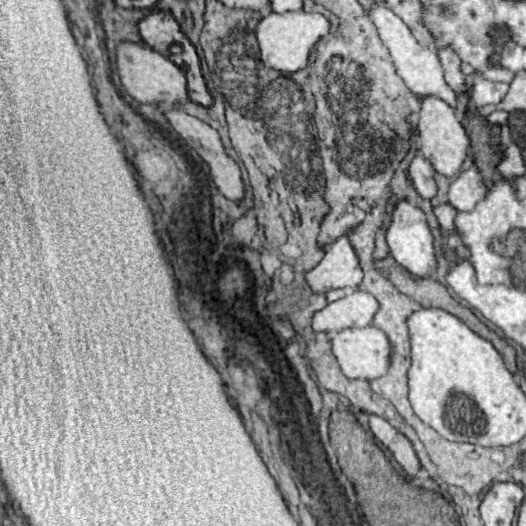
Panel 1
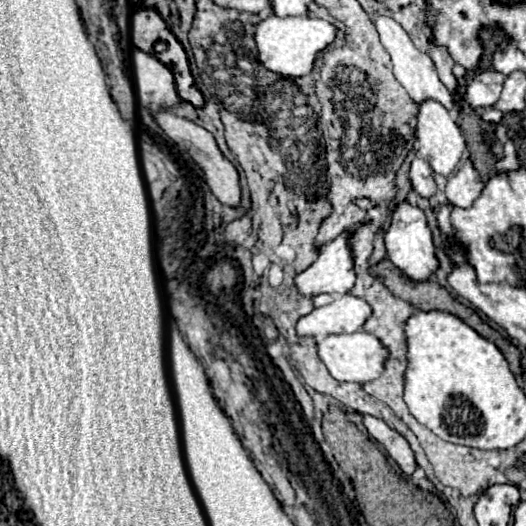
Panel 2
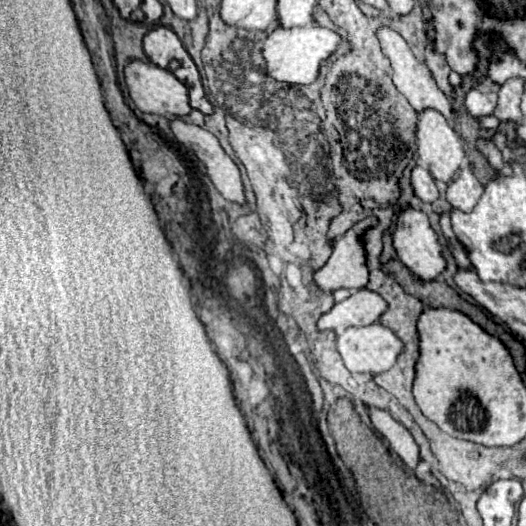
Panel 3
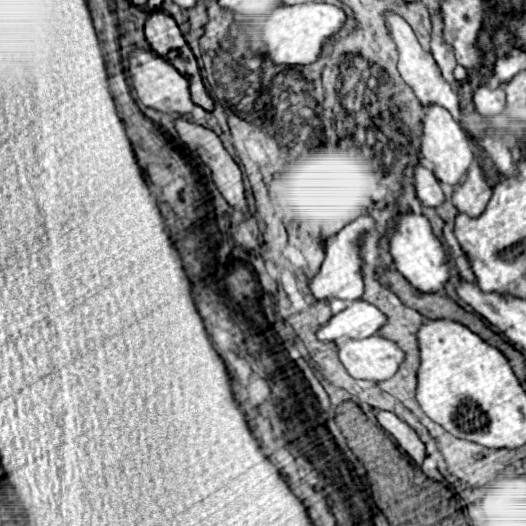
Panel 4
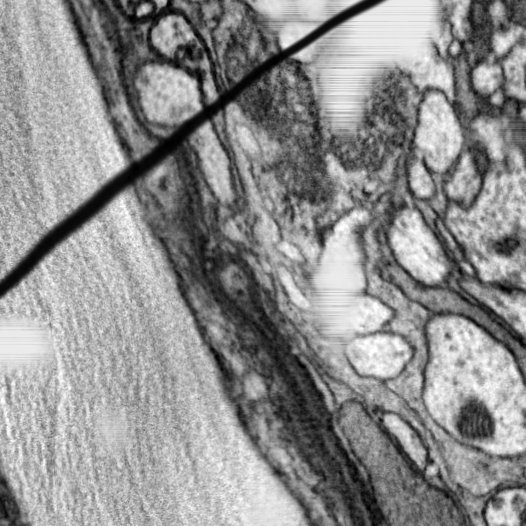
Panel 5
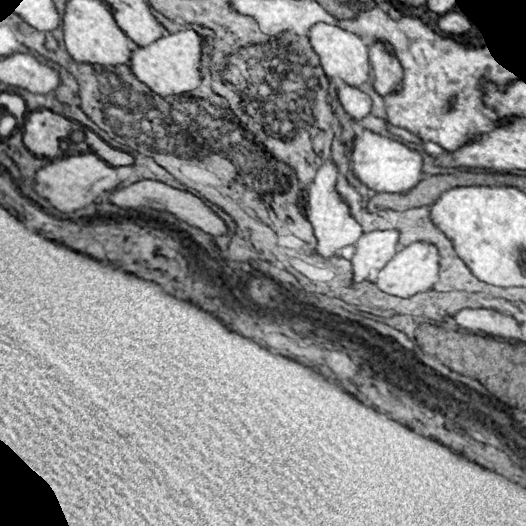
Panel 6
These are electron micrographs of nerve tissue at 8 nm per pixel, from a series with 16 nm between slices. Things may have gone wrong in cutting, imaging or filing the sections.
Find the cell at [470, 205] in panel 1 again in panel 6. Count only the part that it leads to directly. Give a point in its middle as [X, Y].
[387, 69]

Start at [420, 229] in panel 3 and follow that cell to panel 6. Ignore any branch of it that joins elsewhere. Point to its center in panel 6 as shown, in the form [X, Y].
[384, 165]

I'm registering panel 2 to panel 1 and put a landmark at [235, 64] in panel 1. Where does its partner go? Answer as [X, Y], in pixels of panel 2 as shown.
[228, 64]

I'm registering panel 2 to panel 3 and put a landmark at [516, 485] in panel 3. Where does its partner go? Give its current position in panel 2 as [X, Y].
[512, 489]

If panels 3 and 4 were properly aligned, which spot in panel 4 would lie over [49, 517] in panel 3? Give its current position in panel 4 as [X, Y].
[60, 510]

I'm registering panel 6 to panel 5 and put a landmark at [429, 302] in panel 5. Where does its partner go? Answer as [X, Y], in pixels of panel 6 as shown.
[418, 200]

